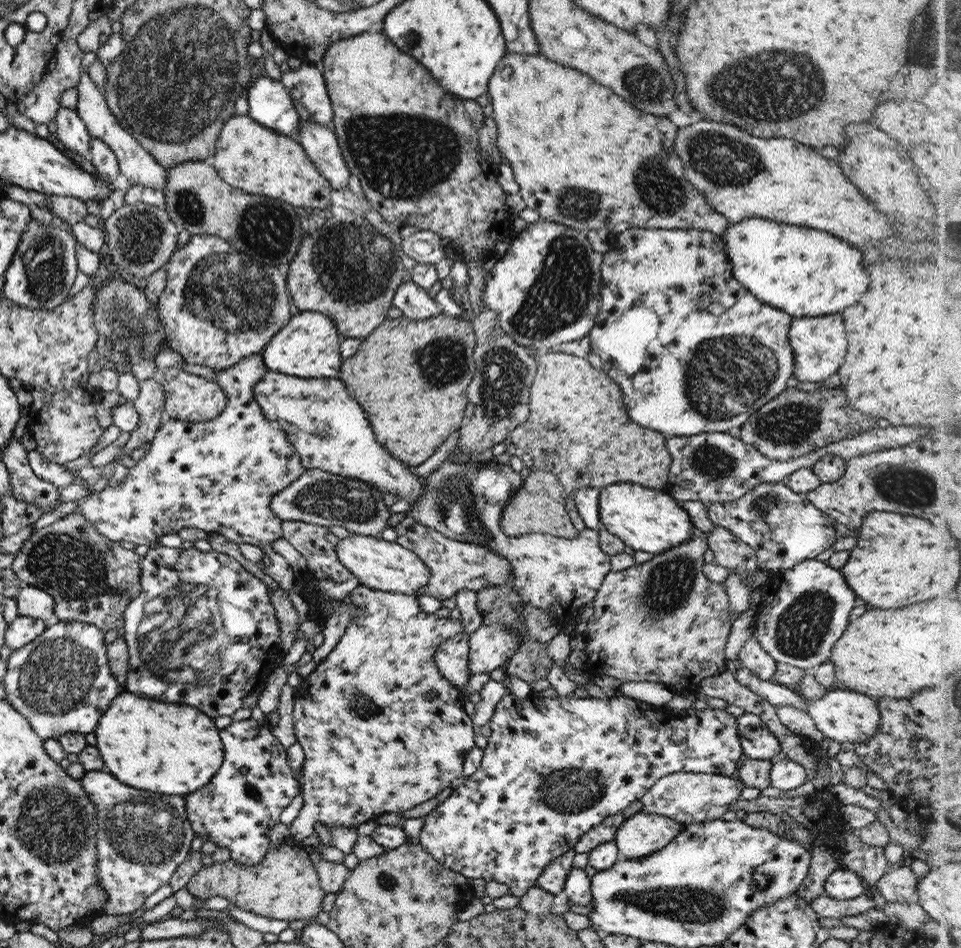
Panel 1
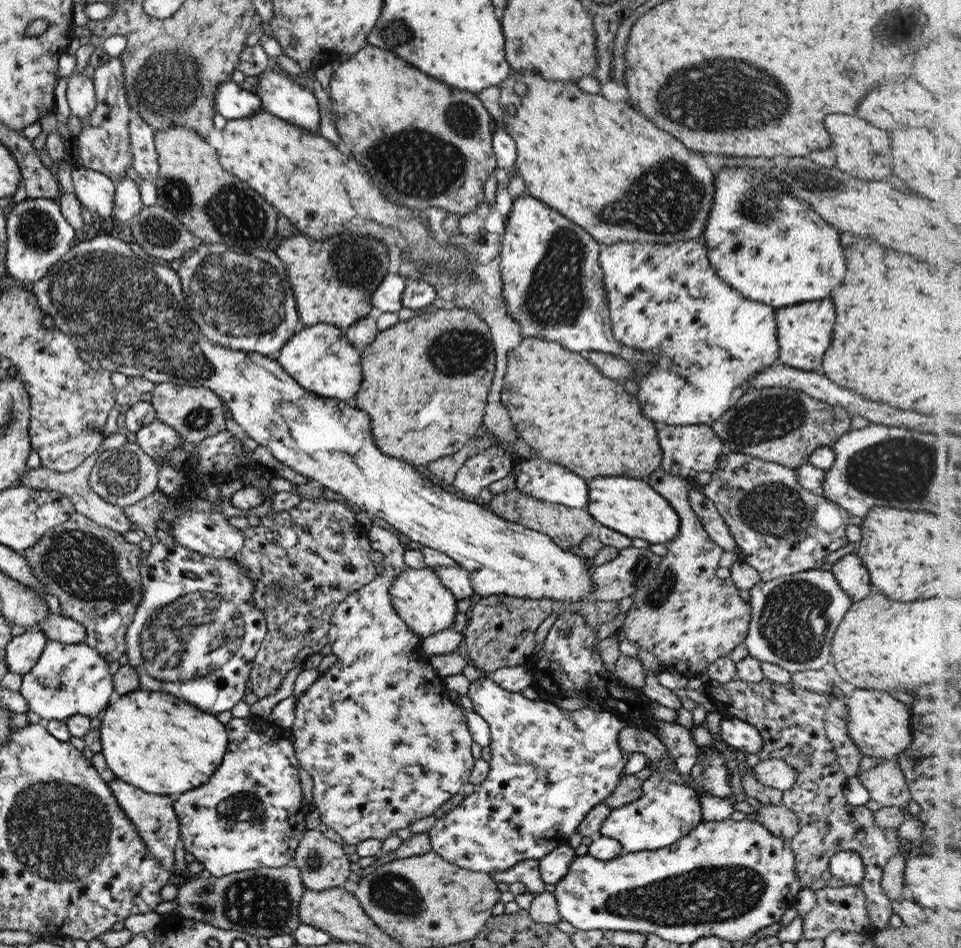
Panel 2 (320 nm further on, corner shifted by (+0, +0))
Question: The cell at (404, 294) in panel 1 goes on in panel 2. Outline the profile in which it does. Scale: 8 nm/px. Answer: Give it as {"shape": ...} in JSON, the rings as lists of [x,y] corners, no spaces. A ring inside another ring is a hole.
{"shape":[[[387,273],[368,296],[368,303],[372,306],[373,312],[397,313],[399,308],[403,307],[400,298],[406,283],[397,273]]]}

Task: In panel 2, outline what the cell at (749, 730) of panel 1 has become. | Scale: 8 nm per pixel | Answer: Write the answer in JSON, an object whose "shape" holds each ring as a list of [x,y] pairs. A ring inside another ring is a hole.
{"shape":[[[722,717],[719,724],[721,739],[736,751],[748,754],[757,754],[761,750],[761,735],[756,728],[744,720],[733,717]]]}

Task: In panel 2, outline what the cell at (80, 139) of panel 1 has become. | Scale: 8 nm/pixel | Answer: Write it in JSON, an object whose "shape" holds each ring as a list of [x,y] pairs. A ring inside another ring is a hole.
{"shape":[[[73,166],[71,182],[79,205],[84,206],[98,221],[107,221],[114,216],[114,183],[104,174],[84,167]]]}

